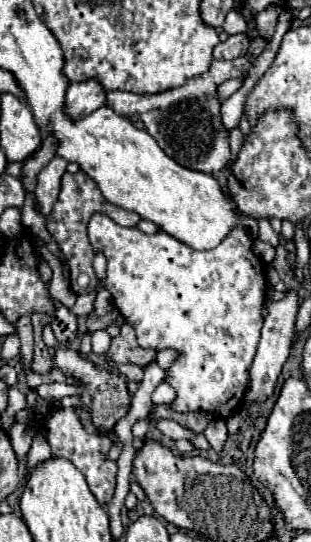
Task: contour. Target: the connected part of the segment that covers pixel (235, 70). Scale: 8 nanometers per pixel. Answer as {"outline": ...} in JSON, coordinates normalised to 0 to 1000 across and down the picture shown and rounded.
{"outline":[[[768,103],[752,111],[685,111],[666,135],[608,146],[595,157],[569,164],[543,164],[505,175],[350,168],[344,194],[363,205],[376,205],[376,212],[415,223],[460,223],[473,245],[492,249],[511,271],[543,290],[569,293],[569,301],[582,301],[588,308],[659,315],[659,319],[698,319],[717,308],[730,308],[743,279],[736,279],[736,249],[711,227],[711,208],[704,208],[711,190],[691,175],[691,164],[704,153],[730,146],[788,142],[807,122],[788,103]]]}

